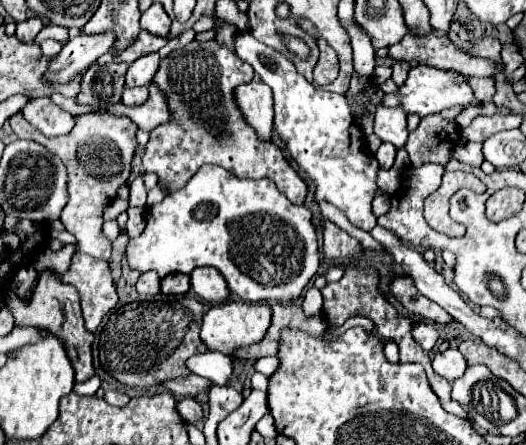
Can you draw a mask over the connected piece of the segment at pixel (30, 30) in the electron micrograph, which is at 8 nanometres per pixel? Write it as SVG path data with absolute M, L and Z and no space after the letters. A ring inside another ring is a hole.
M38 17L34 19L26 19L22 23L18 23L18 29L16 29L16 37L22 41L22 43L32 43L36 39L36 35L40 33L42 29L42 21Z

